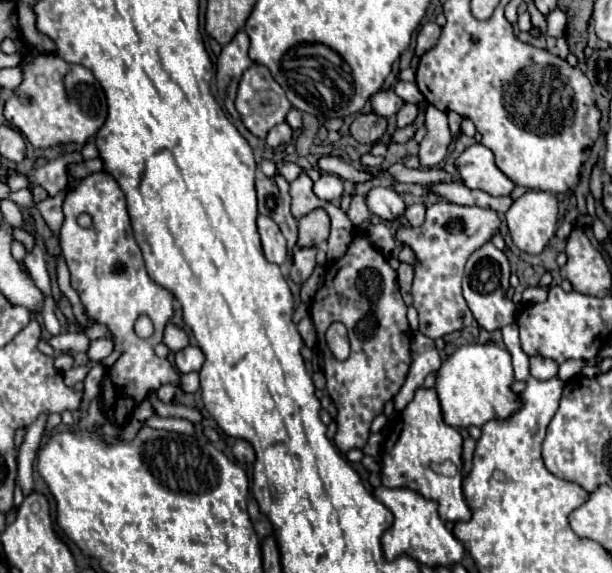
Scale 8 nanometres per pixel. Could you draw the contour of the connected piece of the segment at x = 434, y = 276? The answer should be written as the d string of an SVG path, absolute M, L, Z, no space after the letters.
M432 203L426 209L426 221L422 227L400 225L396 231L396 241L408 245L416 255L412 297L414 307L420 317L420 333L430 339L440 339L448 333L470 327L474 321L460 289L464 277L464 265L468 257L480 249L484 243L492 241L500 233L502 221L494 209L488 207L462 207L454 203Z

